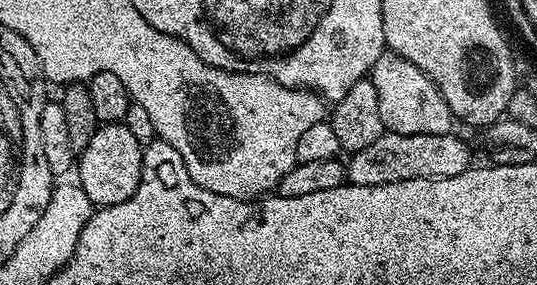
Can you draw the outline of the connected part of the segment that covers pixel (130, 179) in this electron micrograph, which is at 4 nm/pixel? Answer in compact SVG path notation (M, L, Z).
M103 123L96 128L89 143L77 157L77 184L90 199L92 206L125 203L137 191L143 166L143 149L125 123Z

